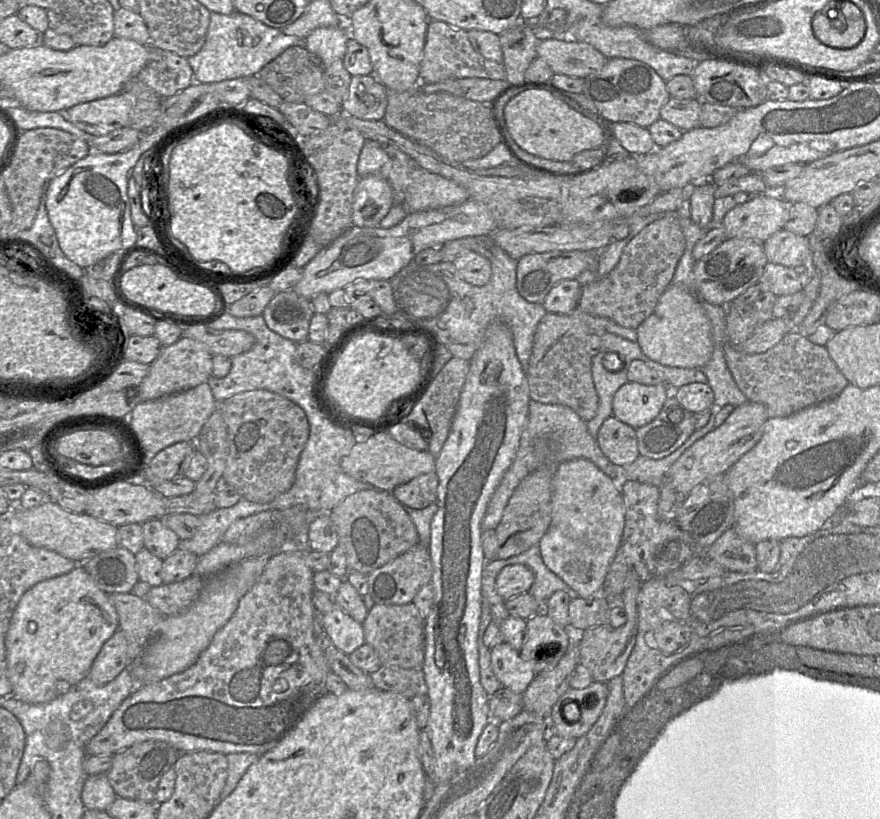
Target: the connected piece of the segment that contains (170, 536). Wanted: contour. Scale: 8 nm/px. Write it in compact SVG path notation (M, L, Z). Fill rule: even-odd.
M151 519L142 524L144 548L151 554L165 560L180 545L180 539L161 519Z

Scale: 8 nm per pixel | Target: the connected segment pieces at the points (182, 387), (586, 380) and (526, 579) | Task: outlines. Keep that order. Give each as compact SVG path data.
M181 337L176 343L163 347L150 364L150 371L137 387L140 401L148 401L178 393L205 383L212 376L212 353L200 342Z
M547 313L537 325L526 368L530 399L572 408L586 422L595 417L599 398L592 378L588 338L594 332L577 315Z
M523 564L507 565L497 575L496 590L504 599L509 600L528 592L534 582L533 571Z

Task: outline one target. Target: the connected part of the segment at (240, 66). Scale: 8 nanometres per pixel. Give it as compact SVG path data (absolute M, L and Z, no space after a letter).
M211 13L206 40L202 49L188 58L195 83L219 83L256 76L259 71L291 46L305 46L305 38L284 34L248 15Z

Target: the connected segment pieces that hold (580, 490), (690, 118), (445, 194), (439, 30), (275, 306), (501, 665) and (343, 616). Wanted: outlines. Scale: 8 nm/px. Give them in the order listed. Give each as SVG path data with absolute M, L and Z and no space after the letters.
M585 458L560 462L552 480L550 525L539 541L545 565L578 597L589 599L602 589L624 530L624 505L617 480Z
M671 97L660 110L660 119L668 121L682 131L700 126L702 101L695 99L678 99Z
M366 139L363 145L358 160L357 172L359 179L370 175L381 176L392 187L394 205L379 224L379 227L385 229L399 224L408 214L457 205L470 197L464 187L450 179L419 166L402 166L399 162L393 161L380 144L371 139Z
M429 20L419 75L422 84L459 78L504 80L505 69L503 63L486 59L474 50L466 30L454 28L439 20Z
M287 290L276 293L261 316L270 330L298 344L308 340L313 314L309 299Z
M504 641L490 652L492 669L501 686L523 694L536 675L530 664L522 659L519 651Z
M334 605L331 611L320 614L323 628L333 645L350 655L365 643L363 626L340 607Z

